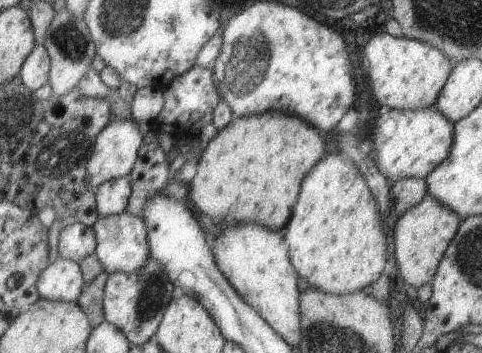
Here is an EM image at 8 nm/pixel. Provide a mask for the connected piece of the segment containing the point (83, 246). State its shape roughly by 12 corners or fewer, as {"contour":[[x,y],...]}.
{"contour":[[92,227],[62,228],[59,257],[80,262],[96,250]]}

